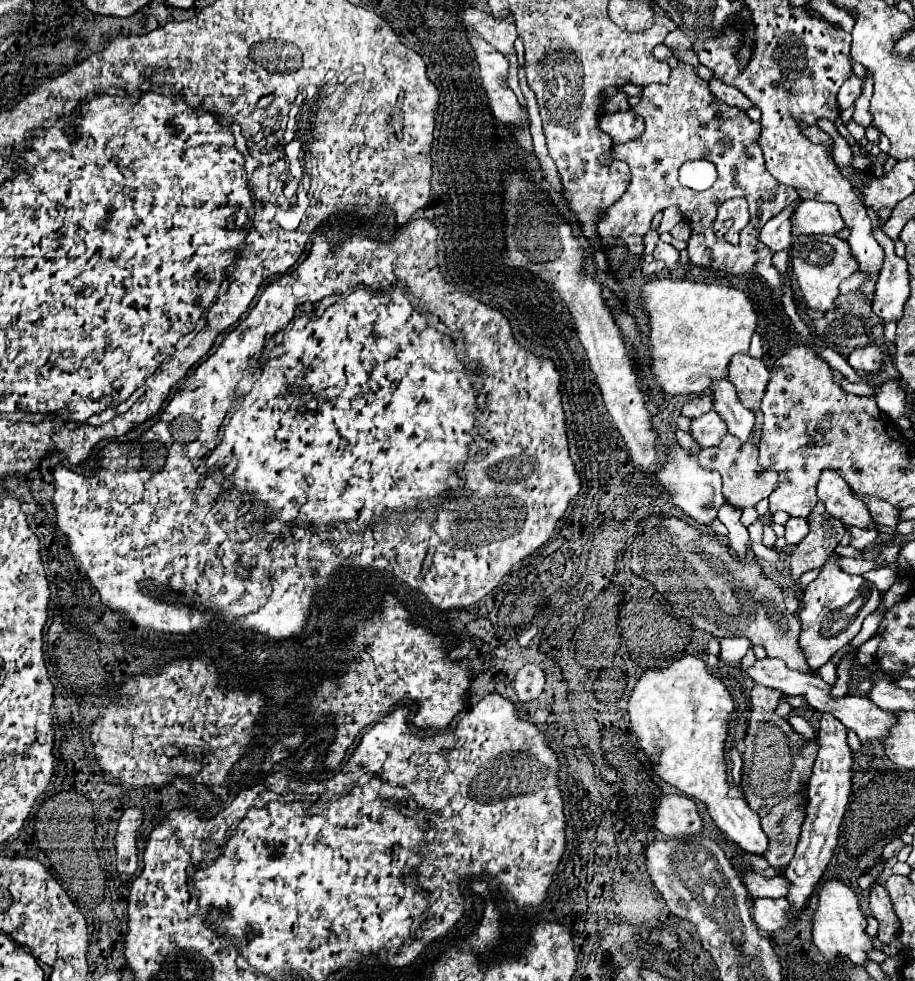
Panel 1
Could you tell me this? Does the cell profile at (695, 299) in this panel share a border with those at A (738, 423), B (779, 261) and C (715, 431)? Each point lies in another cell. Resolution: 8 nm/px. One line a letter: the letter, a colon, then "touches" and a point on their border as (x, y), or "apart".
A: touches (717, 379)
B: apart
C: apart

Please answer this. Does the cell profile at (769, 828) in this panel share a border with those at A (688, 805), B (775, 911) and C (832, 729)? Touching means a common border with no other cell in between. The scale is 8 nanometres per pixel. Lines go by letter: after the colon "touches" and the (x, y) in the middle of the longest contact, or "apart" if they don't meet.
A: apart
B: apart
C: touches (798, 837)

